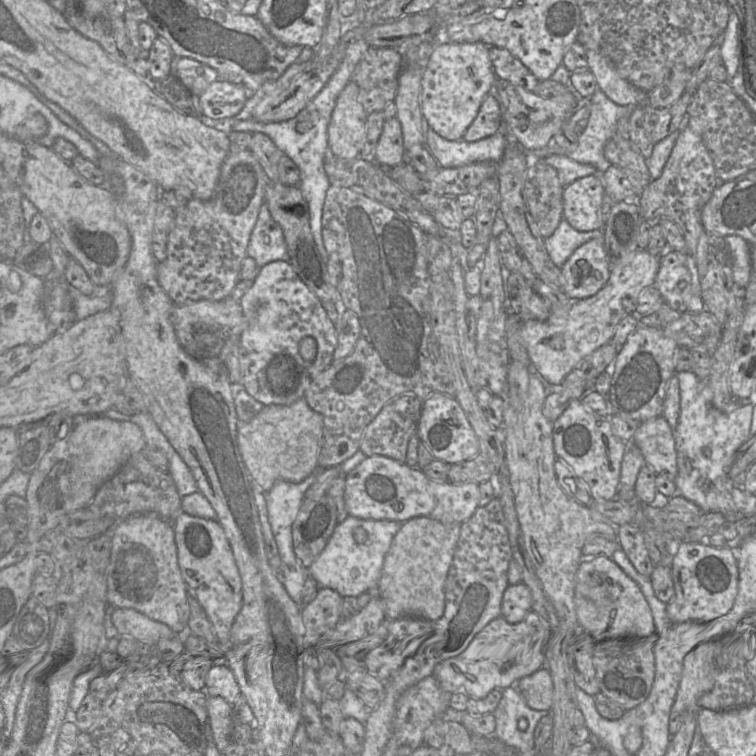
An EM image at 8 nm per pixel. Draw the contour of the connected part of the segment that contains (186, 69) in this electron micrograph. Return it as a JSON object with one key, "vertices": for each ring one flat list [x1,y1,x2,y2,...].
{"vertices":[[188,57,179,59,177,77,196,97,199,97,211,83,221,80,215,69]]}

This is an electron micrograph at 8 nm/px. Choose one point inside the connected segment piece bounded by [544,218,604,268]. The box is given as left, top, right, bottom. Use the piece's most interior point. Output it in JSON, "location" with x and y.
{"location":[565,240]}

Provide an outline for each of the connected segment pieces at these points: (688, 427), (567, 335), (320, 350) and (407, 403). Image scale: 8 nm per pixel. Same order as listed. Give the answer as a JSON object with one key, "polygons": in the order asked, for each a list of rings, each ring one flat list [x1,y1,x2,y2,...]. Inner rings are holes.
{"polygons":[[[692,371,675,373,679,381,680,412,676,427,673,429,677,458,677,476,674,483,677,493,696,504,701,511,720,512,724,515,742,515,739,513,731,498,730,490,734,488,728,476,736,451,749,439,753,413,750,400,742,400,740,406,731,411,720,411,713,407,713,392,706,381,699,380]],[[638,250,611,268,607,284,594,296,571,300,560,309,551,310,546,321,529,320,523,323,521,337,531,363,546,385,560,385,587,356,611,342,616,328,628,314,635,313,641,292,653,286,660,267,660,255]],[[279,260,259,269,252,286,241,297,240,305,247,321,239,338,241,387,263,405,290,405,304,398,311,380,334,361,333,353,337,346,337,330,322,302,300,279,289,262],[306,336,313,337,317,343,316,357,312,361,304,360,299,353,299,342]],[[402,394,390,400,367,425,361,439,360,450,367,456,381,455,399,463,406,463,408,443,417,432,423,401,415,394]]]}

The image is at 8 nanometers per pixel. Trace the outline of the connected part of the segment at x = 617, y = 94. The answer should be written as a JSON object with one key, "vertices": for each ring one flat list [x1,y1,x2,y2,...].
{"vertices":[[587,49,585,51,588,69,593,73,598,88,611,101,626,107,647,104,648,93,622,78,598,50]]}

